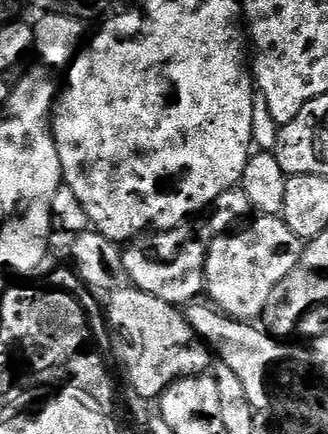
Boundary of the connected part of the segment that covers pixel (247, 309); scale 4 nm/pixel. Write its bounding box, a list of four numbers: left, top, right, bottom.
[204,216,305,322]

